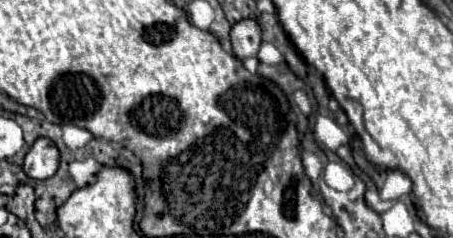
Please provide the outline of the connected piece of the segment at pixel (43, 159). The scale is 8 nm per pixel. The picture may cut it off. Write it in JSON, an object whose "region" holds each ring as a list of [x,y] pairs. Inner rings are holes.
{"region":[[[38,138],[26,152],[22,170],[34,180],[46,180],[54,176],[54,172],[58,170],[58,162],[60,154],[54,142],[48,138]]]}

